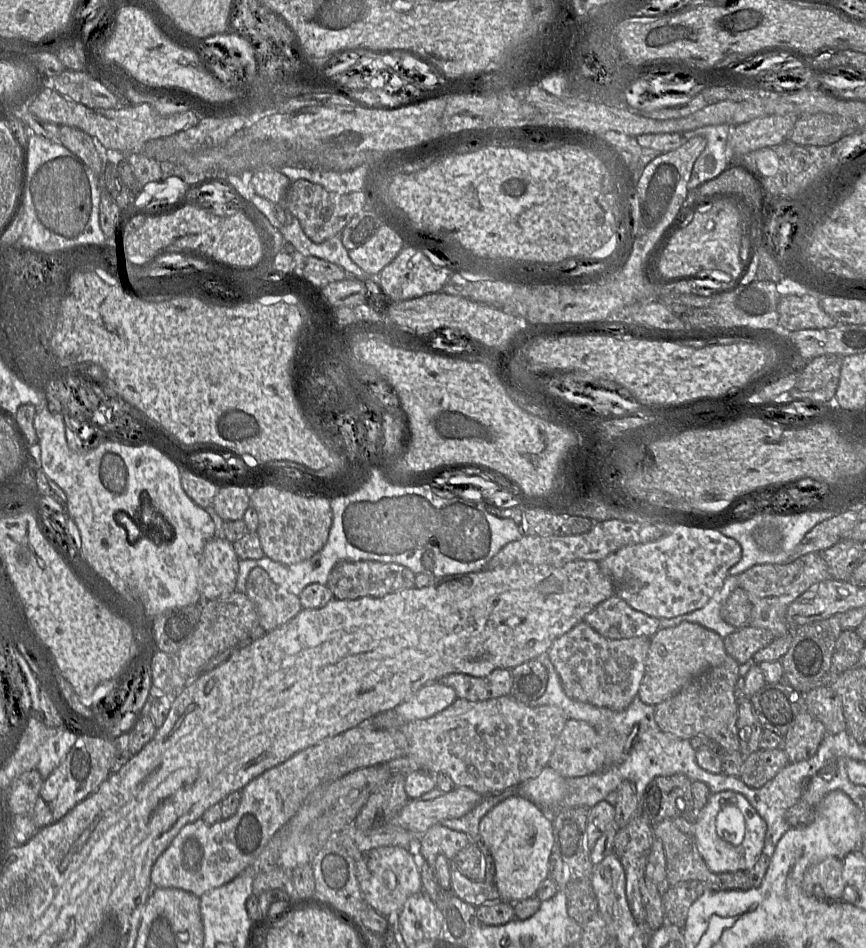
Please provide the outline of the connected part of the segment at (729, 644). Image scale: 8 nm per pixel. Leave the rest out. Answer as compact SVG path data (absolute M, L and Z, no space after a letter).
M746 626L723 638L726 652L739 664L752 659L754 654L769 645L776 637L766 629Z

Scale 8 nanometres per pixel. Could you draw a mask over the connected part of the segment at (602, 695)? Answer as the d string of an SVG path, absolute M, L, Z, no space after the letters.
M582 621L556 639L547 653L569 698L622 711L639 692L650 638L639 636L619 640L607 639Z

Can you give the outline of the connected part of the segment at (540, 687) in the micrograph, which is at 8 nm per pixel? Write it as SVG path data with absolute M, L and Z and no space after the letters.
M537 659L529 660L511 669L512 686L510 696L529 705L544 693L547 686L547 672Z

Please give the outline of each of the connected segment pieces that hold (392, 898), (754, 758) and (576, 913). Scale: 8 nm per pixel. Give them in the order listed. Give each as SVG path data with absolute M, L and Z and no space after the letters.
M397 846L371 849L355 860L355 868L365 903L386 917L398 914L411 895L422 892L419 859L407 849Z
M782 749L757 750L744 758L740 779L750 788L760 788L790 763Z
M571 878L563 891L567 897L569 917L581 926L598 912L597 897L590 878Z

